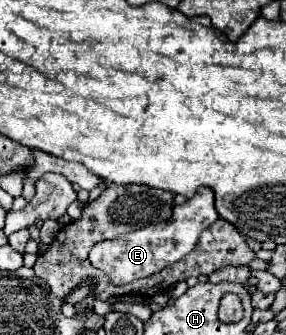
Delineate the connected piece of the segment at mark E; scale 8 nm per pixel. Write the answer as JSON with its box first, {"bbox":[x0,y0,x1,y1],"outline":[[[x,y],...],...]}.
{"bbox":[89,188,219,286],"outline":[[[201,188],[195,194],[195,198],[189,198],[185,204],[173,208],[171,220],[145,226],[117,240],[103,240],[91,248],[89,260],[95,268],[103,270],[115,286],[123,286],[133,280],[147,278],[155,272],[161,272],[163,268],[181,260],[197,246],[201,232],[209,228],[217,218],[219,214],[215,210],[215,194],[211,192],[211,188]]]}

